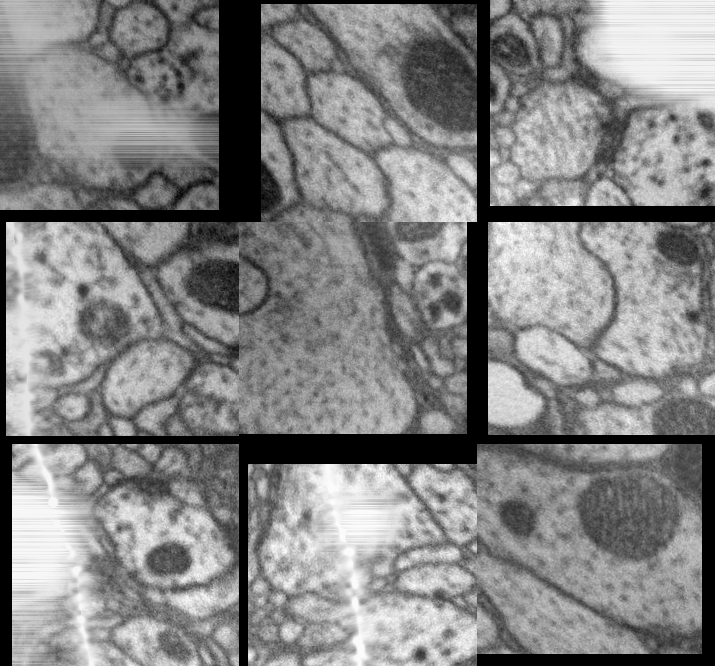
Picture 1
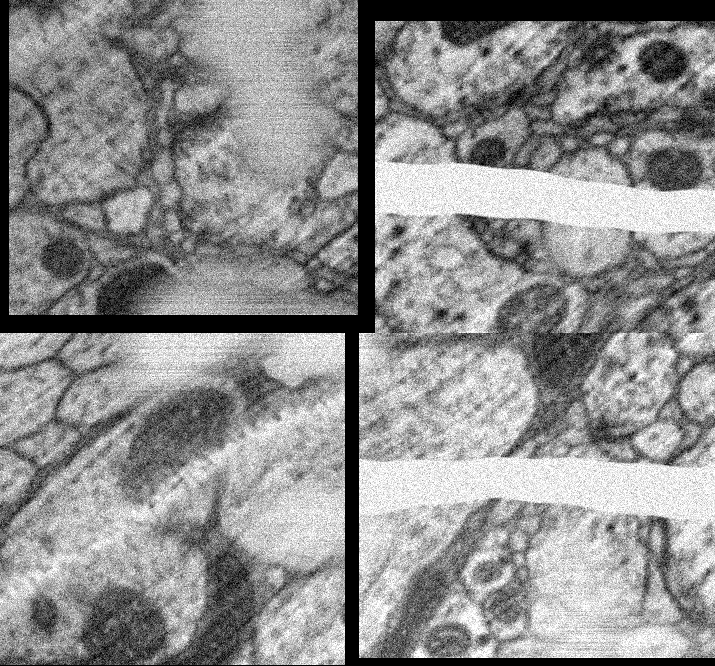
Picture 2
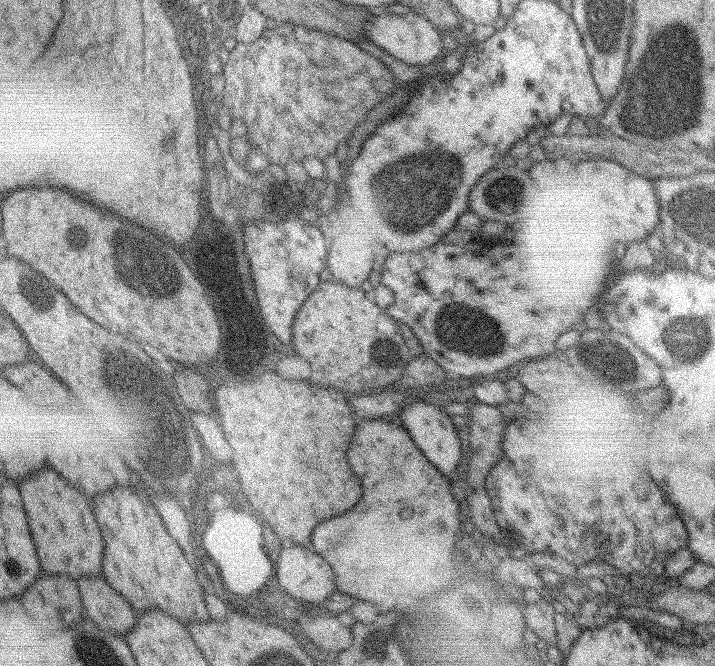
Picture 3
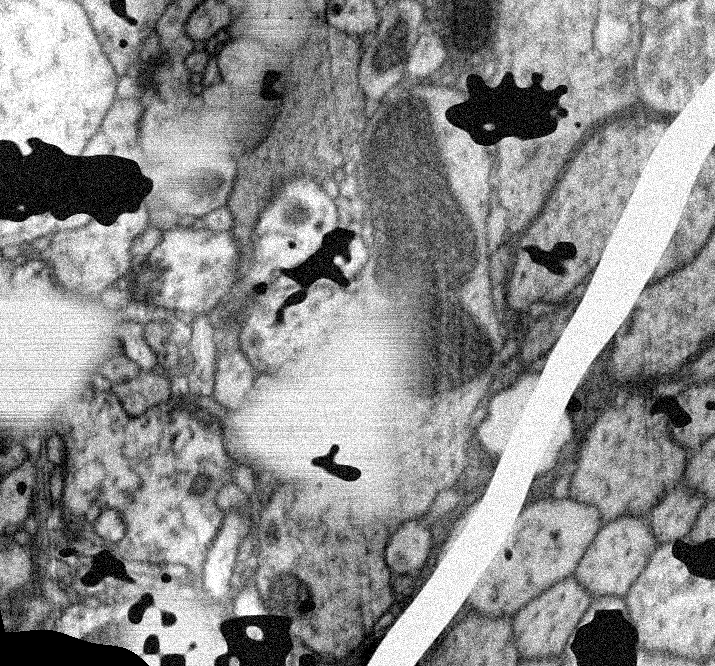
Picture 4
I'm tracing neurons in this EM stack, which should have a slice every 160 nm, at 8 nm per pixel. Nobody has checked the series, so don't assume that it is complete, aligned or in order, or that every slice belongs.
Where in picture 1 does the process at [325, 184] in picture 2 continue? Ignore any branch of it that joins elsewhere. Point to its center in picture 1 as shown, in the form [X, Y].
[449, 554]

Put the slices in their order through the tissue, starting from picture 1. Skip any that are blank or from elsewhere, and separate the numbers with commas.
1, 2, 3, 4

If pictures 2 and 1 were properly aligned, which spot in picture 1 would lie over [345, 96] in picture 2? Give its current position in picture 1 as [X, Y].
[412, 615]

